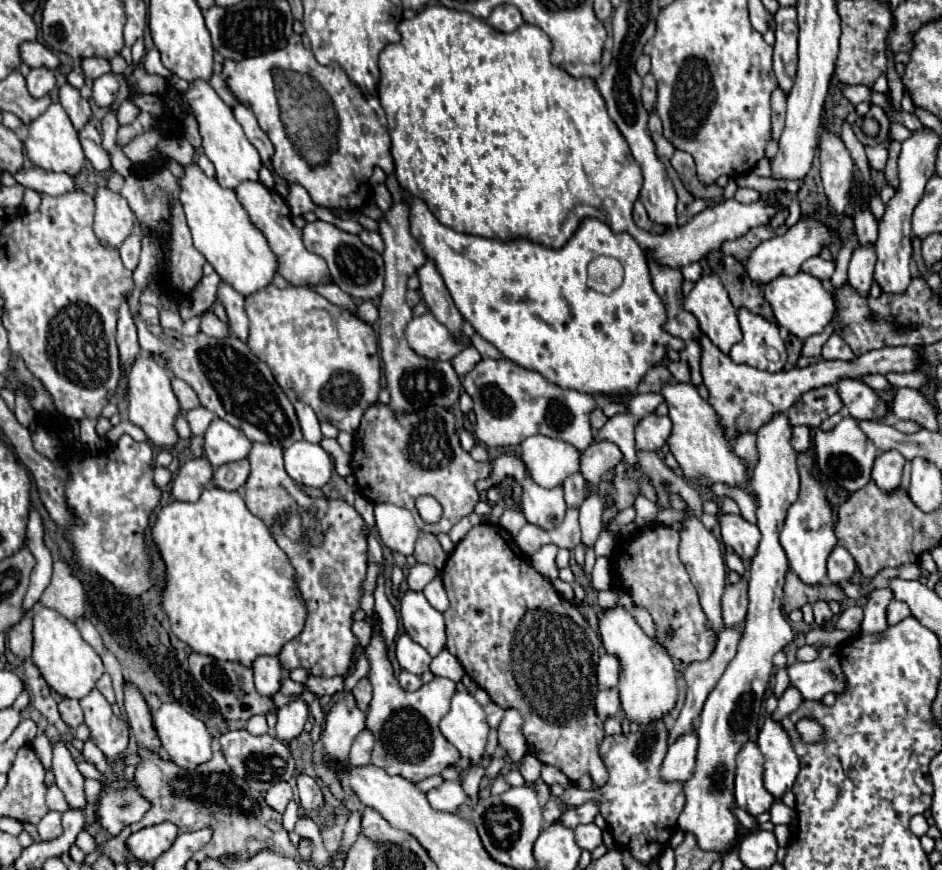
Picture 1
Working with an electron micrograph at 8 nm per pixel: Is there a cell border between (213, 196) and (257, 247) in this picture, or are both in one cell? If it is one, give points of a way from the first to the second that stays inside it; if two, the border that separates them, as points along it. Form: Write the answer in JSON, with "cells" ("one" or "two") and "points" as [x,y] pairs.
{"cells":"one","points":[[234,220]]}

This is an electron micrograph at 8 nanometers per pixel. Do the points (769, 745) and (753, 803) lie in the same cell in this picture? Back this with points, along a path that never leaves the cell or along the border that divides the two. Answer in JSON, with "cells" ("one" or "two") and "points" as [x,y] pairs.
{"cells":"two","points":[[755,740],[765,759],[764,787],[775,800]]}

